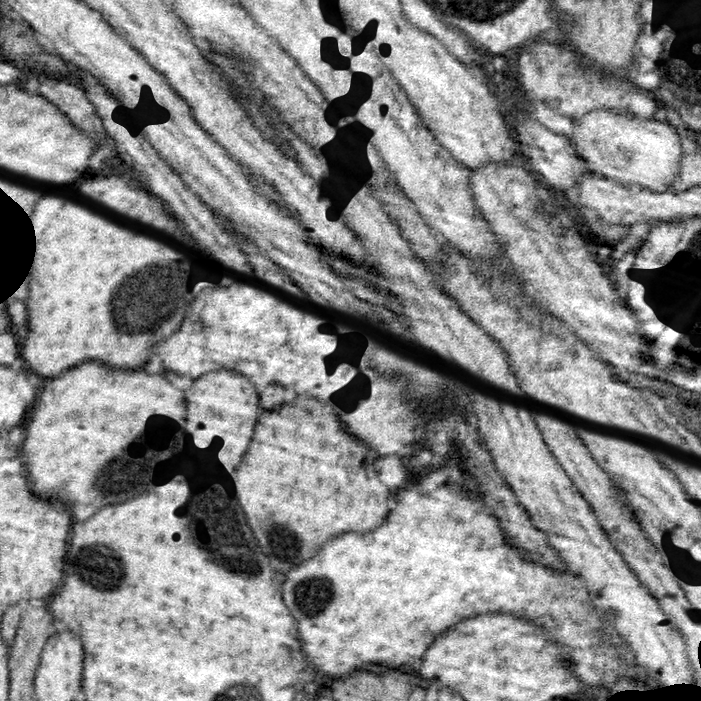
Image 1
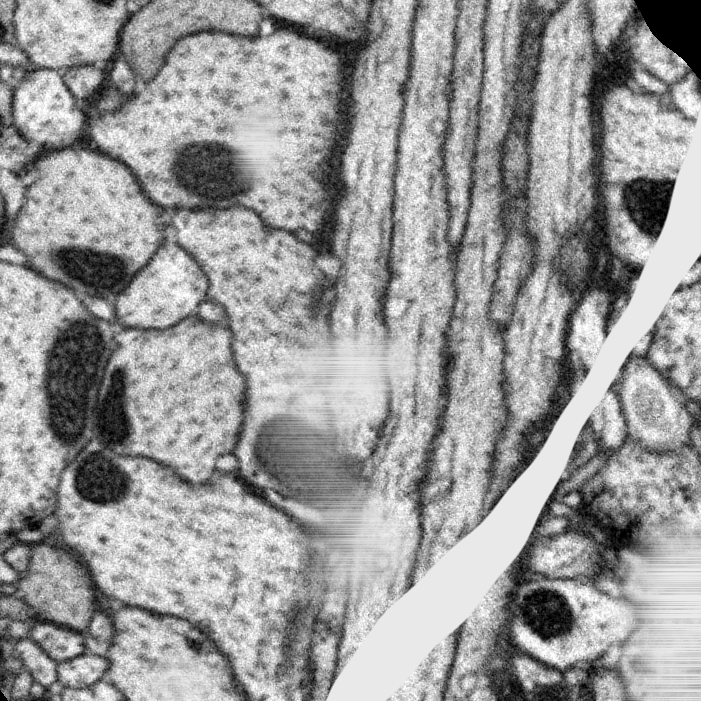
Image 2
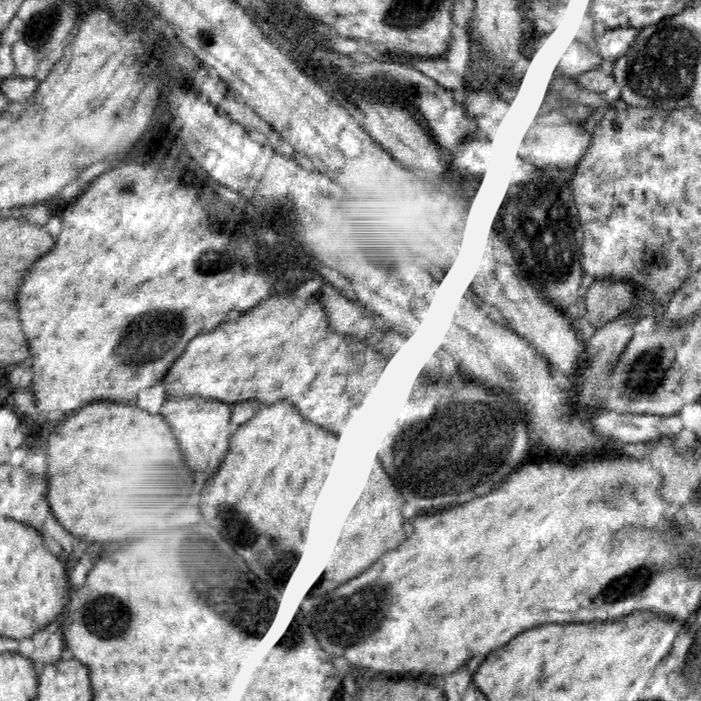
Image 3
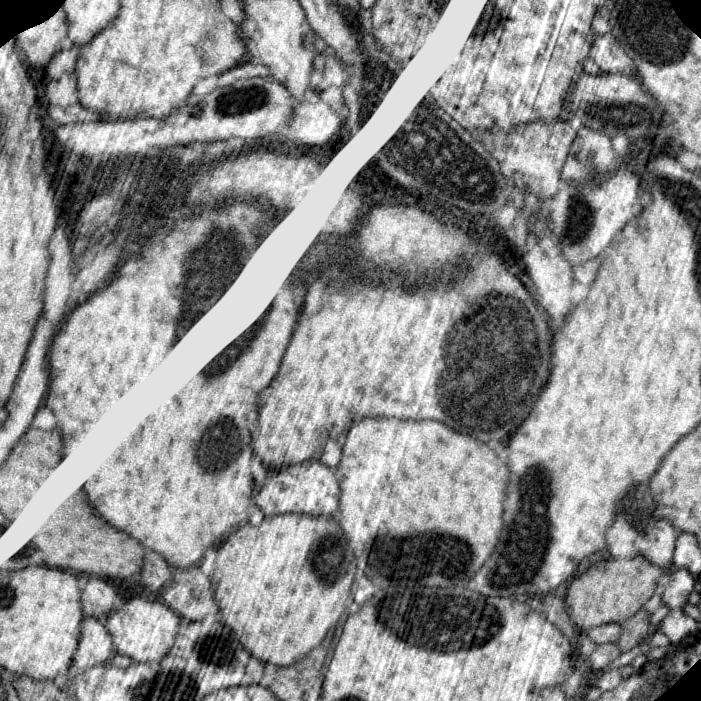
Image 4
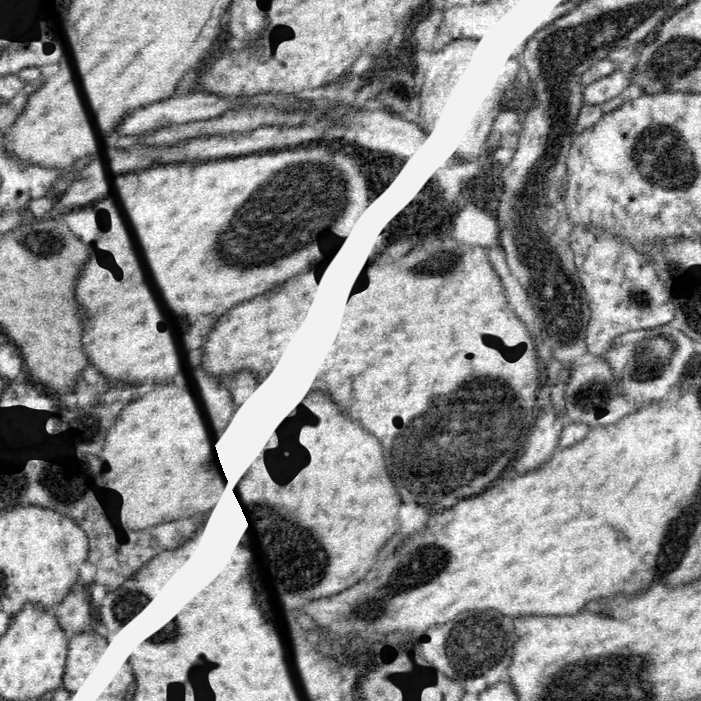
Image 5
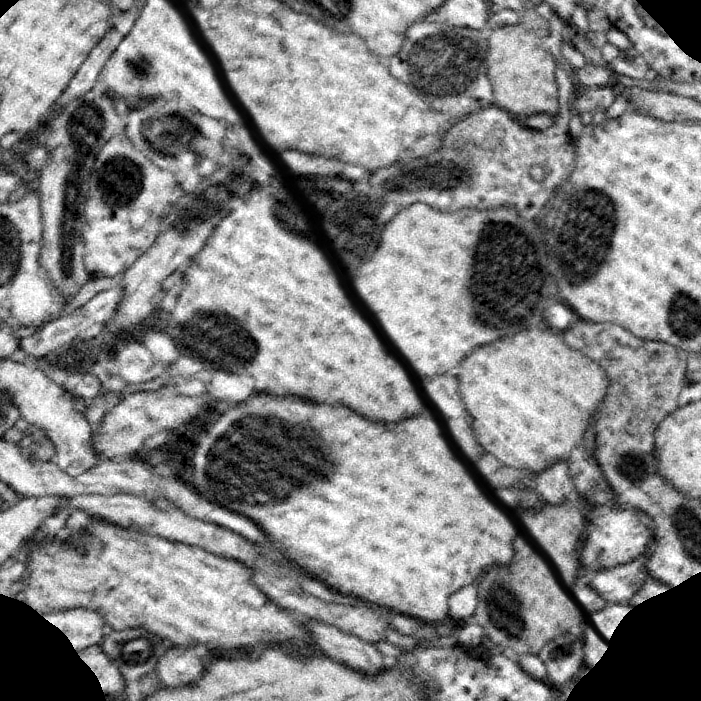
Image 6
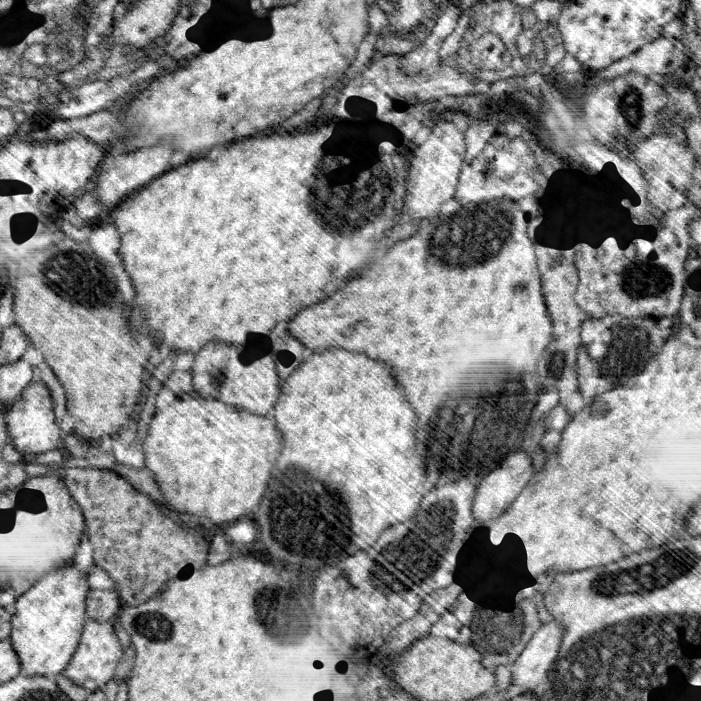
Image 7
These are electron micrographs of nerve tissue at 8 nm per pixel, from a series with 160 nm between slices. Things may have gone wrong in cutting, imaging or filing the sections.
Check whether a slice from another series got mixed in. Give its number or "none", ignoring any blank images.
none

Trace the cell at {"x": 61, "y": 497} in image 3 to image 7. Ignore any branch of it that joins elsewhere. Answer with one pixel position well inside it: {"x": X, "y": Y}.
{"x": 213, "y": 461}

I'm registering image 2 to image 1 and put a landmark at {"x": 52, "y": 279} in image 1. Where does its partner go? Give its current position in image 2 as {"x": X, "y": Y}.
{"x": 150, "y": 77}

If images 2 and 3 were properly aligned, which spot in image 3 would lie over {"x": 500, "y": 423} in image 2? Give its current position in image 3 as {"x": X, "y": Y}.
{"x": 518, "y": 271}

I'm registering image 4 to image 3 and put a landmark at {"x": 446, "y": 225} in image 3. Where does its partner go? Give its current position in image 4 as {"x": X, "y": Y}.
{"x": 370, "y": 198}

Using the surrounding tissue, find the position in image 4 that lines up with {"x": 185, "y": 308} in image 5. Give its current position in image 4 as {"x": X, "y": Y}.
{"x": 229, "y": 408}

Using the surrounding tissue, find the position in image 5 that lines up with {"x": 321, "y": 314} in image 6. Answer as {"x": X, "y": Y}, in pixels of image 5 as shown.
{"x": 402, "y": 343}

